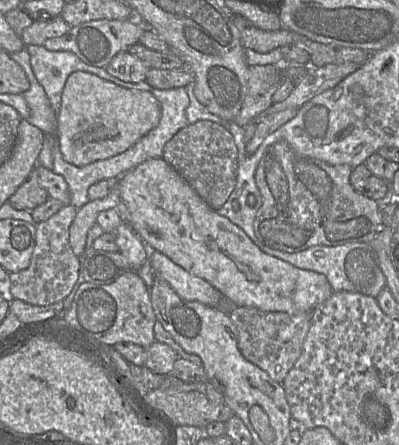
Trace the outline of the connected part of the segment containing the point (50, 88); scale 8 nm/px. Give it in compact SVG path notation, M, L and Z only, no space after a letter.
M28 45L26 48L35 77L55 112L60 109L65 83L73 72L88 72L120 86L121 80L110 75L105 68L88 65L71 51L49 51L43 45Z

